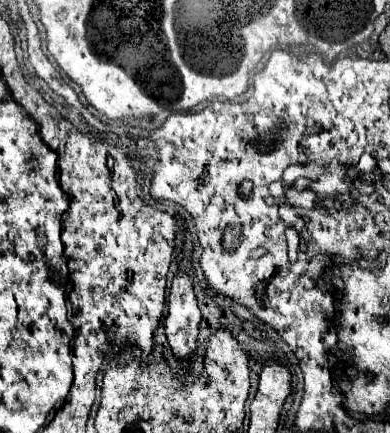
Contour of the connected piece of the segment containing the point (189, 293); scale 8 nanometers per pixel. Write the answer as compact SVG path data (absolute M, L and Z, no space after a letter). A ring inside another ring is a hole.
M177 270L171 282L169 300L167 300L167 318L165 334L169 346L177 358L193 356L197 348L197 332L201 322L201 310L195 298L193 280L185 270Z

